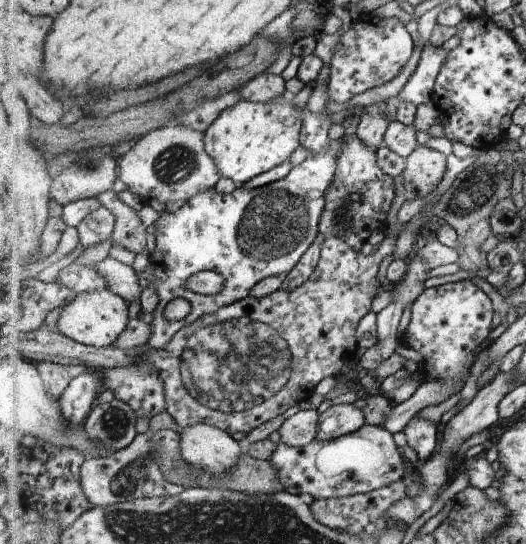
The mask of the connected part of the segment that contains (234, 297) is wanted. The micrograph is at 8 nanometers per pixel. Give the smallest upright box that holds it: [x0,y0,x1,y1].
[138,139,344,349]

